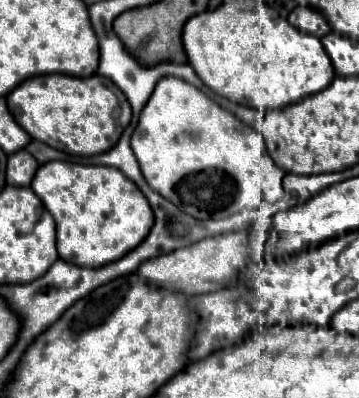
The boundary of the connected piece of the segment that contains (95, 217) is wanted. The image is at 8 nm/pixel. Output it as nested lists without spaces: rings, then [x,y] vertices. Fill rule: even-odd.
[[[48,162],[42,164],[32,180],[32,190],[44,202],[46,210],[52,214],[56,222],[56,248],[58,256],[70,264],[96,268],[102,264],[110,264],[120,260],[130,248],[136,248],[150,232],[154,224],[154,214],[148,200],[138,192],[136,184],[128,180],[120,170],[110,166],[82,166],[72,162]]]

